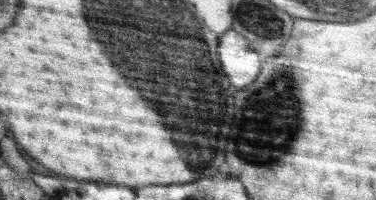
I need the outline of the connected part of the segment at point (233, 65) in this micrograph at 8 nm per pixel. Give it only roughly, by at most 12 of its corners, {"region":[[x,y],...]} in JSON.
{"region":[[229,30],[219,42],[223,70],[237,90],[255,82],[261,60]]}

